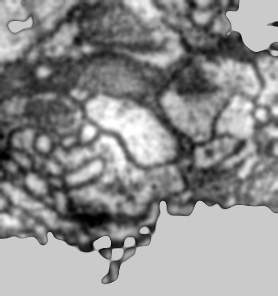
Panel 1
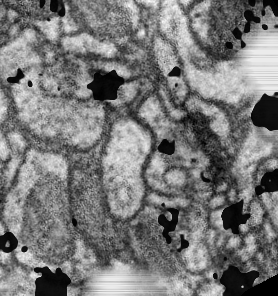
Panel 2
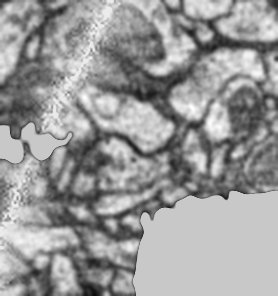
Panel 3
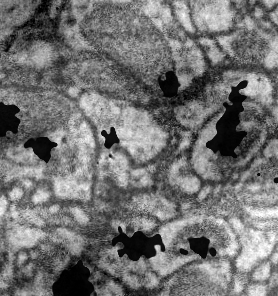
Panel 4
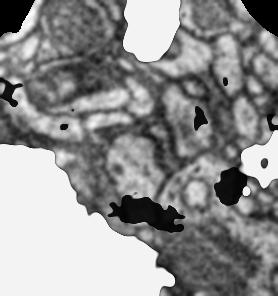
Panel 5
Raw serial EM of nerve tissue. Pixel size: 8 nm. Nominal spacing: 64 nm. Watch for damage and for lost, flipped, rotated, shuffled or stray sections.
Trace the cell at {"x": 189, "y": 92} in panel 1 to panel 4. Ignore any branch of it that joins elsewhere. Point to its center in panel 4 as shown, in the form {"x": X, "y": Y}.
{"x": 193, "y": 112}

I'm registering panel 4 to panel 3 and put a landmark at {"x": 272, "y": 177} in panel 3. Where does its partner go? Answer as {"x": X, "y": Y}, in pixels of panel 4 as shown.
{"x": 264, "y": 199}

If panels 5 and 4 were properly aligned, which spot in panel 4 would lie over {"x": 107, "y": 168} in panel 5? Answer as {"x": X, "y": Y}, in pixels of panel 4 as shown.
{"x": 147, "y": 111}

